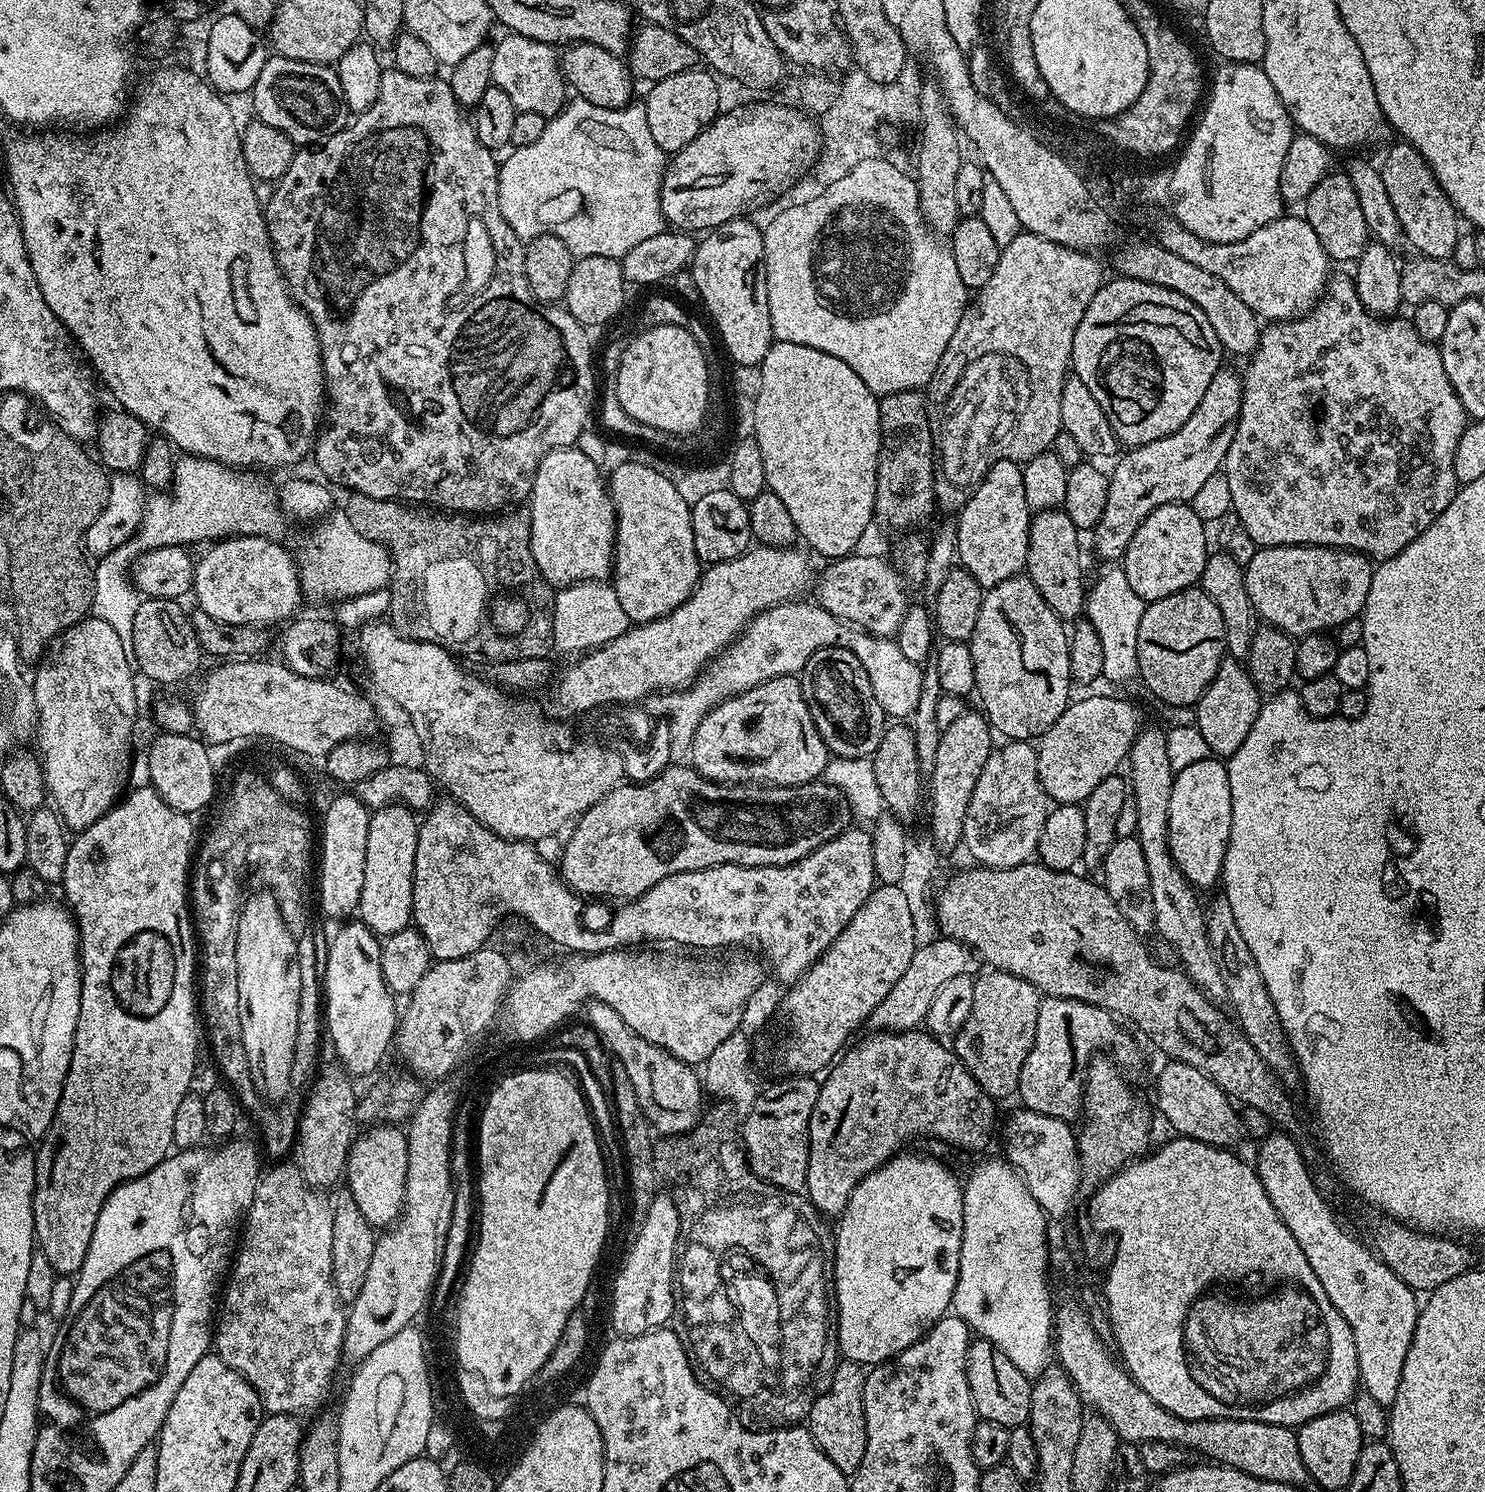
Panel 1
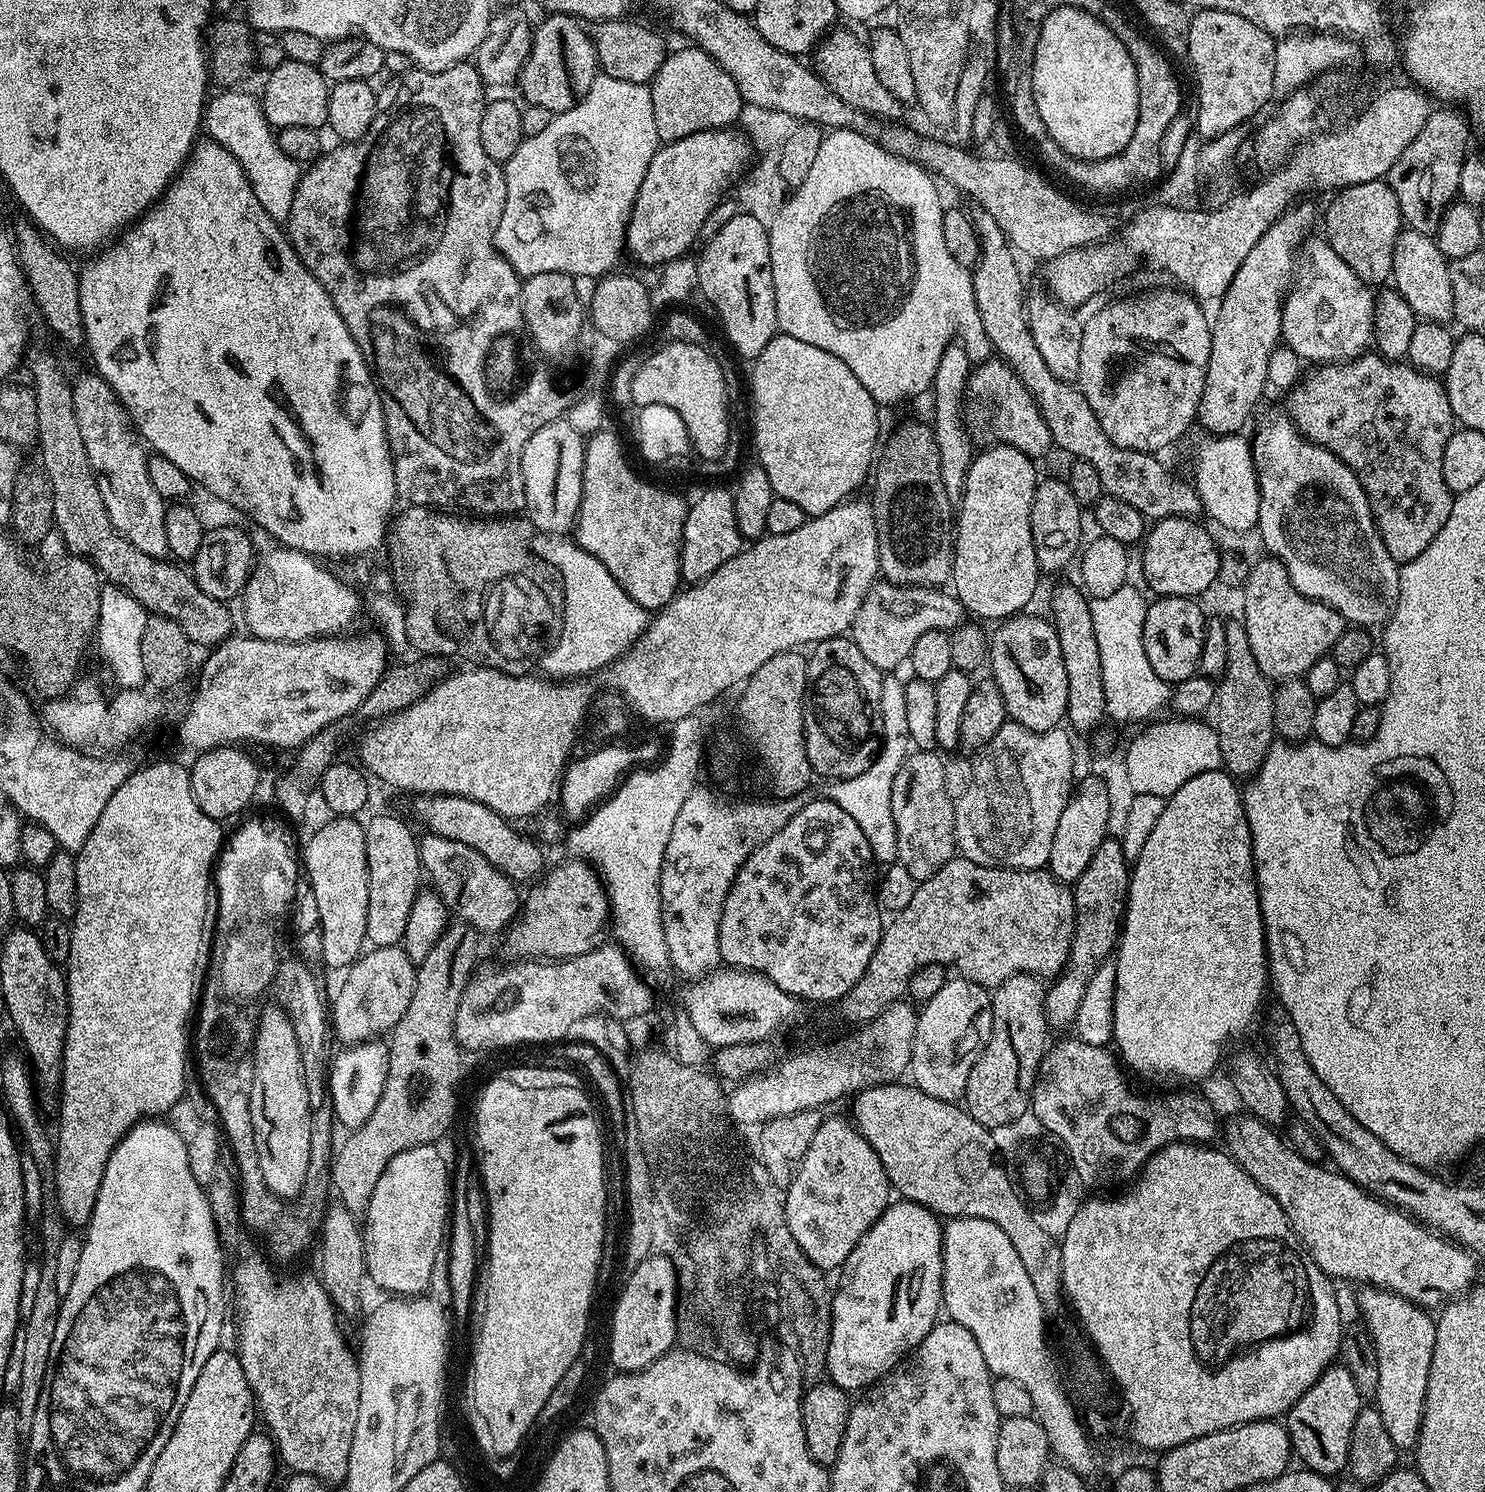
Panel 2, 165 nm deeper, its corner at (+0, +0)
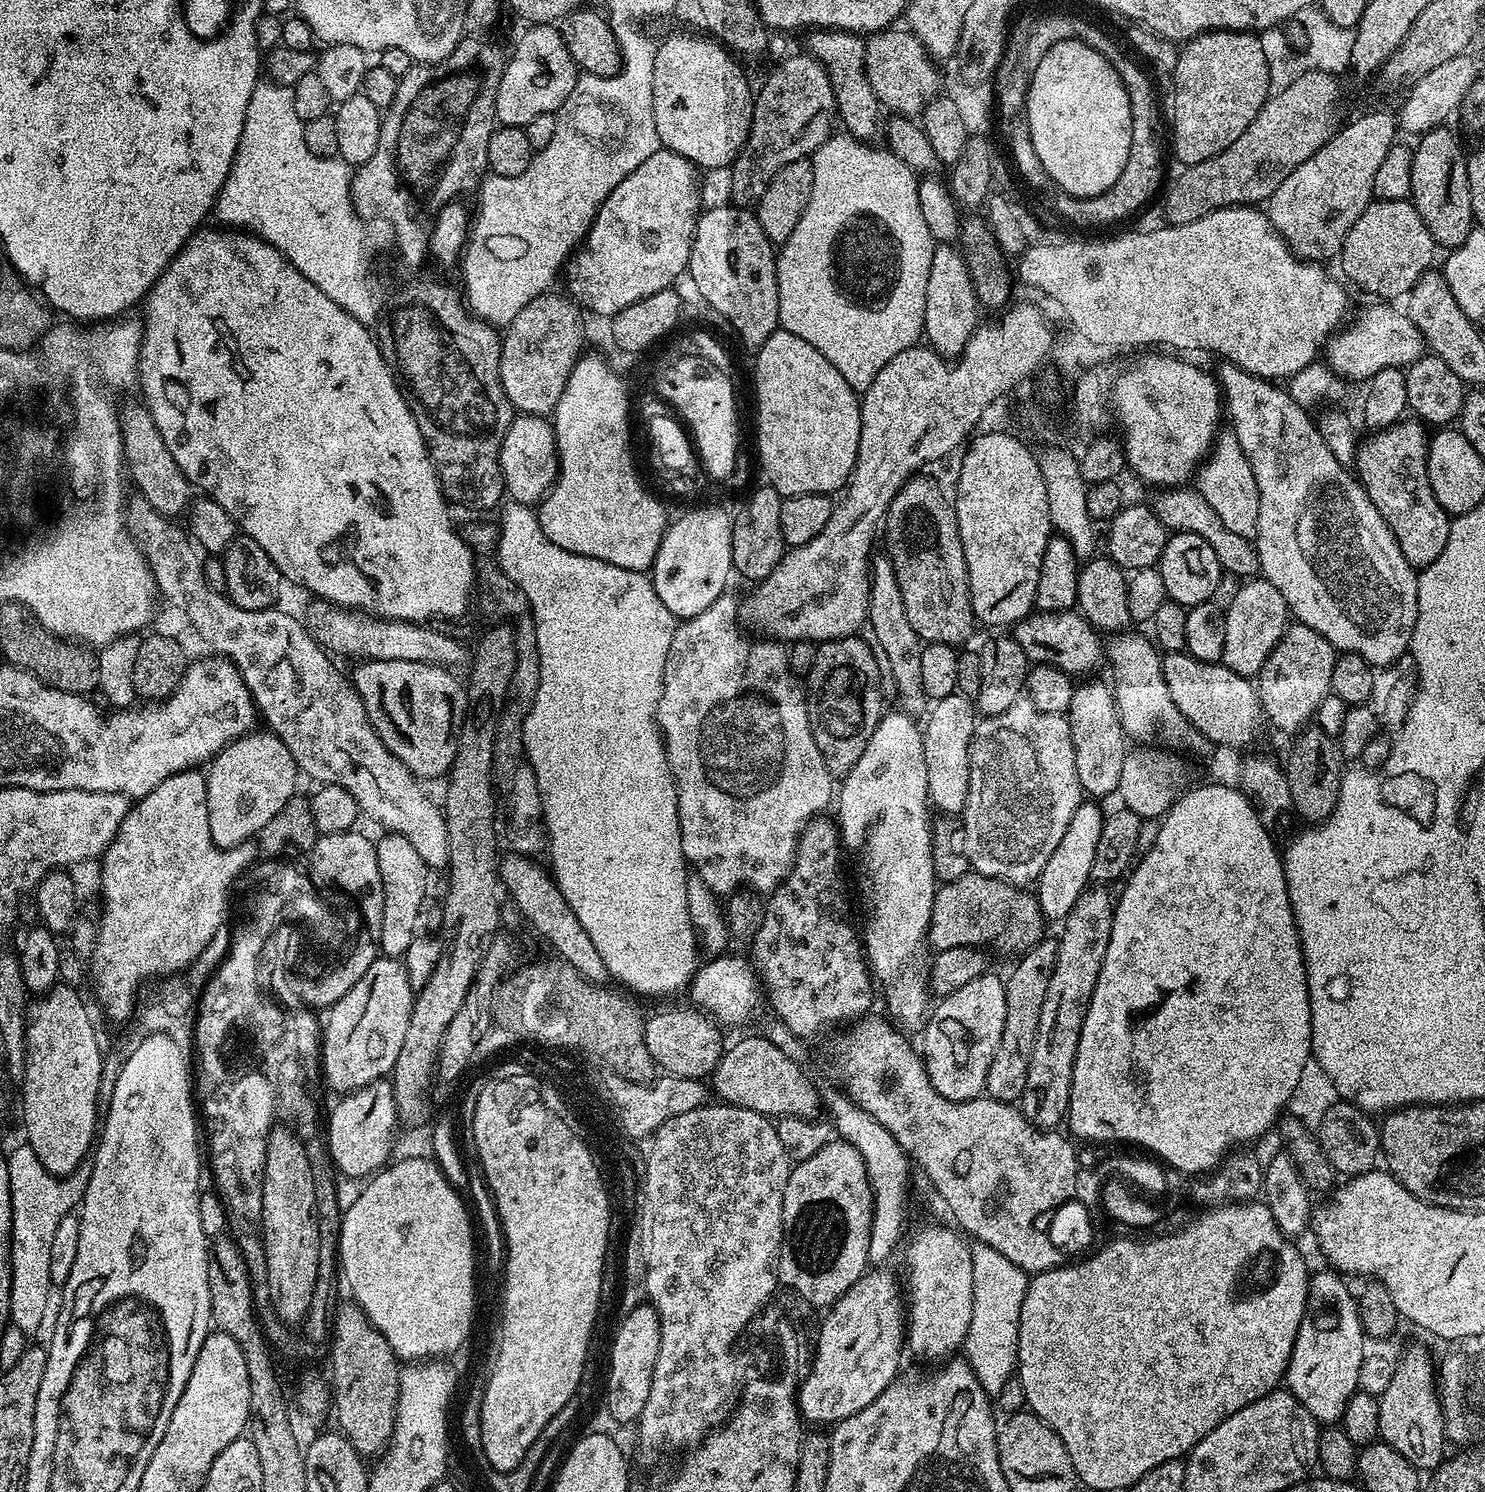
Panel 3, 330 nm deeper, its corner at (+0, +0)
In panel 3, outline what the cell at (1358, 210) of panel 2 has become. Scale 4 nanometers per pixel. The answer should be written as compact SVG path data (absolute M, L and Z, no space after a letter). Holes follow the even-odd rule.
M1373 199L1366 210L1362 210L1358 222L1350 226L1340 248L1338 263L1362 291L1374 296L1372 298L1396 302L1399 296L1399 300L1407 297L1425 272L1433 267L1432 255L1435 252L1438 252L1438 246L1412 203L1408 200Z

